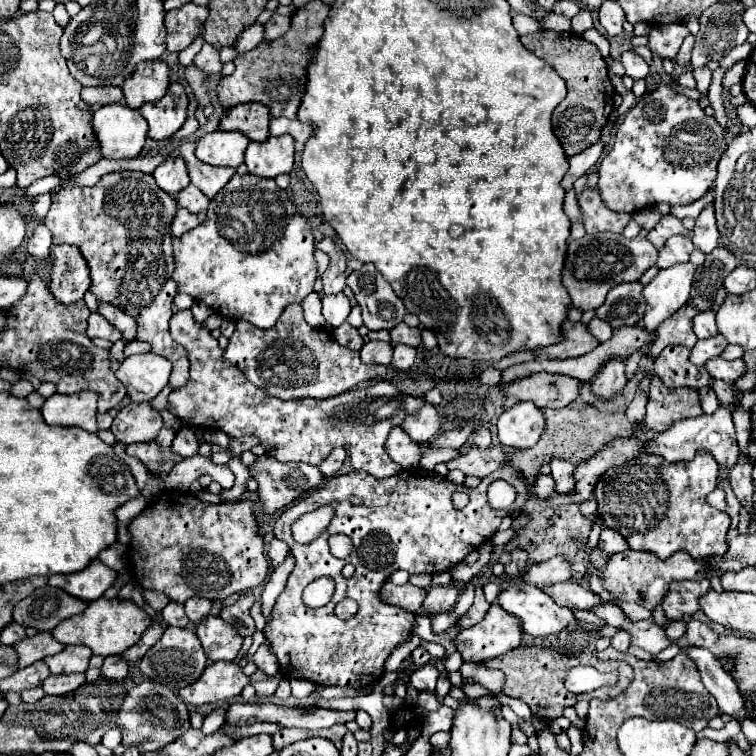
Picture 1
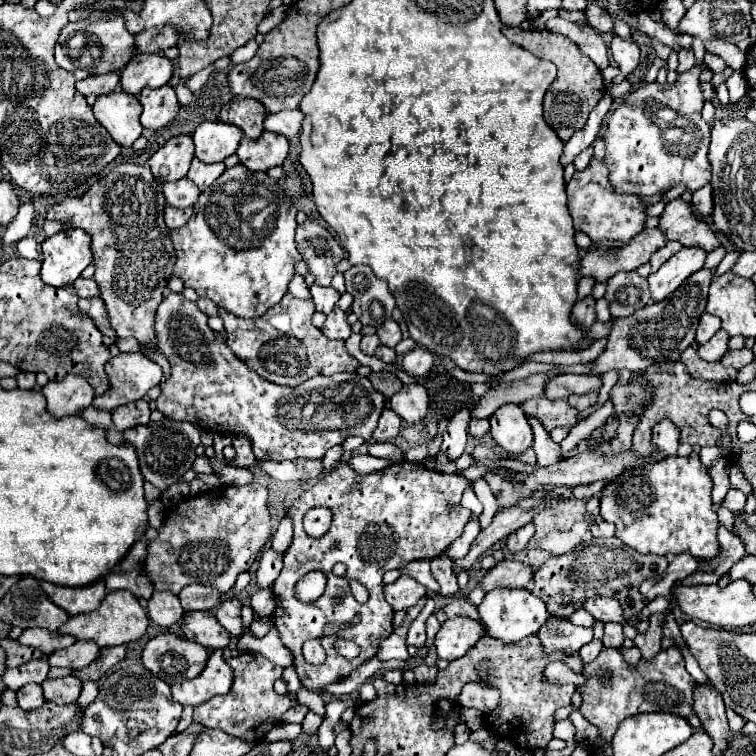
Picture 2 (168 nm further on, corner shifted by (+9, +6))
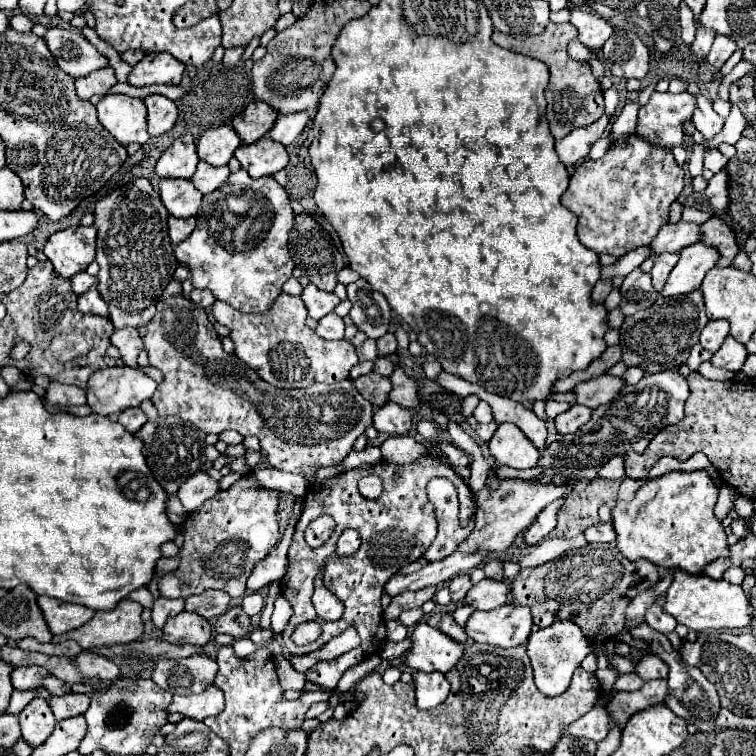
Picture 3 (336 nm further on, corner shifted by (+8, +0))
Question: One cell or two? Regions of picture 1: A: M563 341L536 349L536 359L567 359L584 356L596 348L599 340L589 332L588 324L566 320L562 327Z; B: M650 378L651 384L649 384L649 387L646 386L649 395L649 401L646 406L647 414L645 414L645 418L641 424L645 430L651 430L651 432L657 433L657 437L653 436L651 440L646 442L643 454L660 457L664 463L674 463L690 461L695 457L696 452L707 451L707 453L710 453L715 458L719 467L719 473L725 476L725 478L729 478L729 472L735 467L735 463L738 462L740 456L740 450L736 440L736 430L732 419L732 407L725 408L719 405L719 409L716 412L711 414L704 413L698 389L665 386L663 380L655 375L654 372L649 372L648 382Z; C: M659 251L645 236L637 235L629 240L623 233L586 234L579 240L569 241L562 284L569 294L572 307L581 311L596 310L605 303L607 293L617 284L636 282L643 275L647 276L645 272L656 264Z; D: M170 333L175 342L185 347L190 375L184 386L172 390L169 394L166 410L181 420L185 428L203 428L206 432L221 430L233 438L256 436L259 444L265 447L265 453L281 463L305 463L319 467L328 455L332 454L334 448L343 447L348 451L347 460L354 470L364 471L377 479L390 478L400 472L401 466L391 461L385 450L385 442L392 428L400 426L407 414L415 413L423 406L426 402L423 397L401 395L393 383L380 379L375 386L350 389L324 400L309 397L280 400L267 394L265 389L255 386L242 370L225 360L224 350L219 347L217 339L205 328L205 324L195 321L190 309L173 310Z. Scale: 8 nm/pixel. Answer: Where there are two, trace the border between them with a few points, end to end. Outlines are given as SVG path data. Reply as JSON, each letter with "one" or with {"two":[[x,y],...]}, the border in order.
{"A":"one","B":{"two":[[703,413],[679,419],[657,433]]},"C":"one","D":"one"}

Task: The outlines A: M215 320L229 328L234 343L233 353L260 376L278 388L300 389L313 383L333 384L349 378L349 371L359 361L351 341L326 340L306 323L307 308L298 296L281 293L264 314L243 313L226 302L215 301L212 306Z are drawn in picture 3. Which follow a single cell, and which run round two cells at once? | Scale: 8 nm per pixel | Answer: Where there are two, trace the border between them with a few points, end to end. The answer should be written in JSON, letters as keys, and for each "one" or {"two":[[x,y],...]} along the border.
{"A":"one"}

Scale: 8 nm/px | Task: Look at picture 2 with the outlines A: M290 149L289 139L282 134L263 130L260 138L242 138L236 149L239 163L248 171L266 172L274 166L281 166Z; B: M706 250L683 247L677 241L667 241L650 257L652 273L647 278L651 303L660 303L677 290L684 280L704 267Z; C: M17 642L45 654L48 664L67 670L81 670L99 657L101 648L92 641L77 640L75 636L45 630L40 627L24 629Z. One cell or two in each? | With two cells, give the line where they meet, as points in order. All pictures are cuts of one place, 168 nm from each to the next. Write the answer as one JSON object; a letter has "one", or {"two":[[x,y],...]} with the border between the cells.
{"A":"one","B":{"two":[[683,247],[658,269],[652,271]]},"C":{"two":[[76,641],[66,647],[52,651],[47,657]]}}

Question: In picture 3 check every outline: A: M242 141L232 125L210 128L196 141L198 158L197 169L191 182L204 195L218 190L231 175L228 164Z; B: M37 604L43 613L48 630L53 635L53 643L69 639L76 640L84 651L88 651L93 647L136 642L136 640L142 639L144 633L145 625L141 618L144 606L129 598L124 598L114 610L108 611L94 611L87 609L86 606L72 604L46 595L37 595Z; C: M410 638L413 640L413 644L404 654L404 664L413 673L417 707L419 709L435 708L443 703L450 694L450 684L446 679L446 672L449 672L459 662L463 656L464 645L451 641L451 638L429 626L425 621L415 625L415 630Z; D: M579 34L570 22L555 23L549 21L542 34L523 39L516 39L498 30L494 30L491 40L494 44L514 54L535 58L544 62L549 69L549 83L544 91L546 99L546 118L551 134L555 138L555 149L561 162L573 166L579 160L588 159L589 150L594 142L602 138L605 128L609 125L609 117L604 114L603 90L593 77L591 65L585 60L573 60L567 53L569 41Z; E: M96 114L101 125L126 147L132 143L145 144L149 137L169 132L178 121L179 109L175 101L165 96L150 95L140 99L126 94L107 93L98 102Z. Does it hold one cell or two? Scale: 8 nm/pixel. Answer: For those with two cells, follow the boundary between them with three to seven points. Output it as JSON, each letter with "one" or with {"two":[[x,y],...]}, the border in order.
{"A":{"two":[[200,161],[206,161],[215,166],[225,165]]},"B":{"two":[[95,611],[86,622],[77,628],[53,635]]},"C":{"two":[[412,672],[437,670],[445,673]]},"D":{"two":[[604,115],[589,125],[574,128],[556,141]]},"E":{"two":[[144,99],[143,103],[147,110],[146,119],[149,136]]}}

